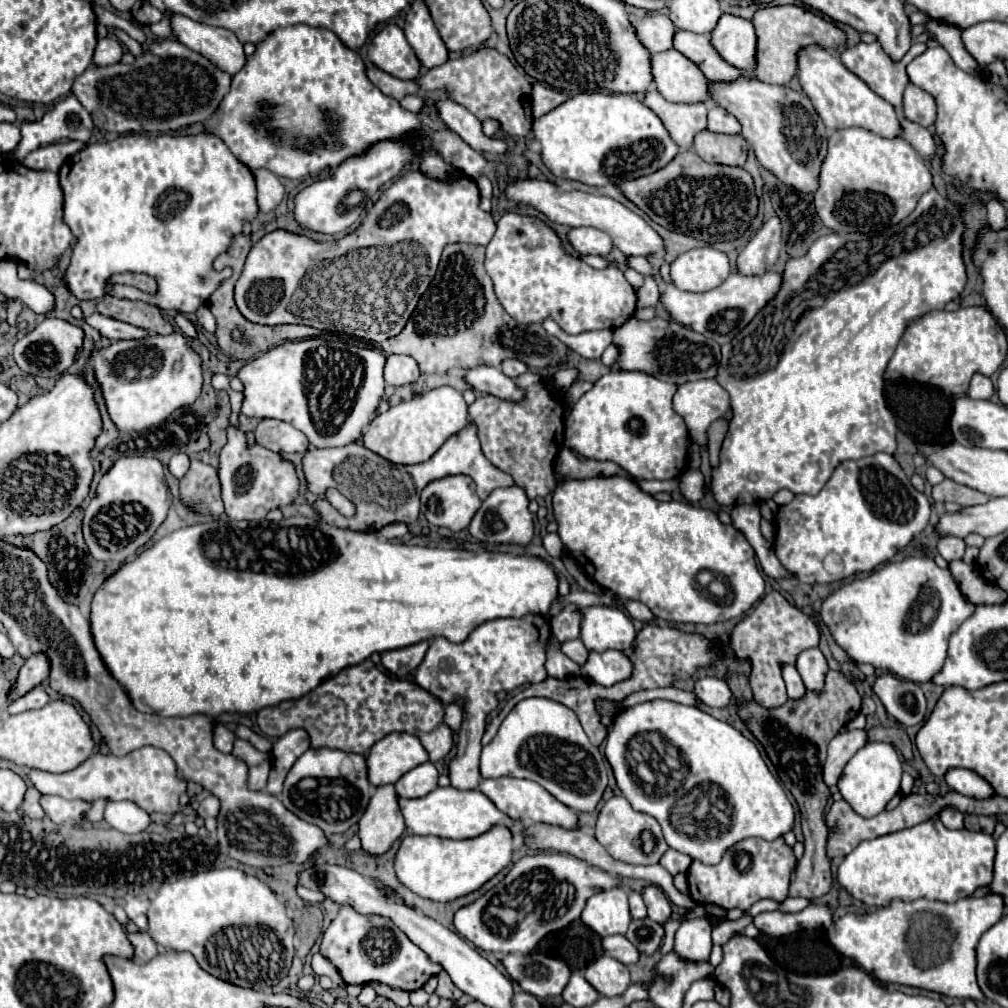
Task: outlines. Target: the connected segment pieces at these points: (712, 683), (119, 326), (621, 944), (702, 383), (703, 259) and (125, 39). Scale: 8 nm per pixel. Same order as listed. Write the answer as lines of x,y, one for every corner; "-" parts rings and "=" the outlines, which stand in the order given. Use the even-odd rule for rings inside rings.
703,676
703,678
695,680
693,692
701,702
705,702
707,706
715,706
715,708
723,708
731,700
729,686
723,680
711,678
711,676
=
74,306
71,314
74,318
85,320
91,328
95,328
101,336
105,336
109,340
133,340
133,338
145,338
147,336
147,332
143,328
131,326
127,322
119,322
115,318
107,318
107,316
99,314
99,312
84,317
81,309
=
605,936
605,938
601,938
601,946
603,946
605,954
609,954
611,958
615,958
623,964
635,964
639,958
637,948
633,948
633,944
629,944
629,940
625,936
=
697,380
681,384
673,398
675,412
685,420
691,438
707,446
709,428
731,410
729,394
717,380
=
693,248
671,262
671,280
683,292
707,292
731,274
729,258
711,248
=
117,28
117,30
115,30
115,36
117,36
117,38
119,38
119,40
125,44
125,46
127,46
127,50
129,50
133,56
139,56
139,54
143,54
143,48
141,48
141,44
139,44
137,40
133,40
129,34
125,34
123,30
119,30
119,28

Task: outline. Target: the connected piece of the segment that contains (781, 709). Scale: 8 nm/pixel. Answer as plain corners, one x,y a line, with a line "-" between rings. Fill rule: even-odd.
835,670
827,672
825,686
821,692
807,690
803,698
787,700
783,706
763,708
755,700
737,704
737,712
749,712
745,714
747,728
763,744
769,760
777,768
781,782
785,784
785,788
789,788
789,792
793,794
793,798
801,808
805,854
799,860
795,874
791,876
791,884
789,884
791,896
817,900
831,888
831,866
825,854
829,830
823,818
831,794
821,774
823,774
825,750
829,740
859,714
859,708
861,708
861,694
853,684
849,684
849,680
845,680
845,676
841,676
841,672

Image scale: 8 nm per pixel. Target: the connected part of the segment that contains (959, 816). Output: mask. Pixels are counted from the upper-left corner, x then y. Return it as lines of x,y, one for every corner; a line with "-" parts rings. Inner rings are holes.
945,806
945,808
939,812
939,818
941,818
941,822
943,822
947,828
961,828
961,826
963,826
963,812
959,812
959,810
953,808
953,806

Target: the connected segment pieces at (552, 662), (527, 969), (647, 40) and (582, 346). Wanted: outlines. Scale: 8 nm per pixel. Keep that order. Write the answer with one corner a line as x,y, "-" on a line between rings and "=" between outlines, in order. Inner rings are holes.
551,636
551,646
549,646
549,654
547,654
547,672
549,672
549,676
565,678
569,674
567,668
579,668
579,666
559,650
557,640
553,640
553,636
=
507,954
503,966
525,992
539,1000
559,996
571,978
571,970
563,960
543,954
=
663,14
645,16
641,20
631,20
631,26
639,42
653,54
673,48
673,22
=
545,320
543,328
549,334
557,336
573,352
577,352
577,354
581,354
583,358
589,358
589,360
601,358
603,350
613,342
613,332
611,330
593,330
593,332
581,332
577,336
571,336
571,334
561,332
561,328
557,326
557,322
553,322
553,320

